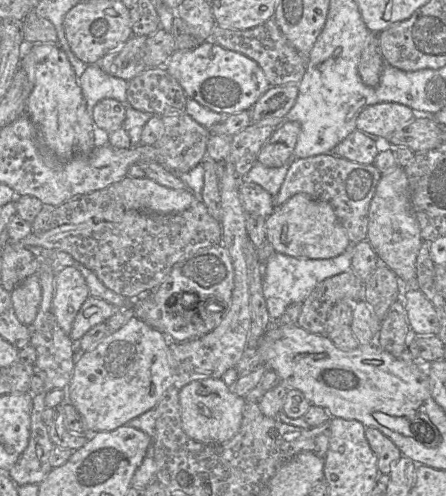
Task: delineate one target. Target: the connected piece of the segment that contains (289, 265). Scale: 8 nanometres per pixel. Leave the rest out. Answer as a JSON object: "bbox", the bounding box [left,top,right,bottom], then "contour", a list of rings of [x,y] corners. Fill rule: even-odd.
{"bbox":[262,243,354,319],"contour":[[[351,243],[342,254],[329,259],[296,258],[274,252],[262,266],[263,294],[271,319],[279,318],[290,304],[304,302],[323,280],[350,270],[354,245]]]}

